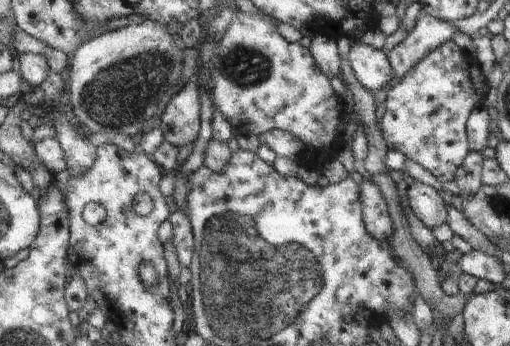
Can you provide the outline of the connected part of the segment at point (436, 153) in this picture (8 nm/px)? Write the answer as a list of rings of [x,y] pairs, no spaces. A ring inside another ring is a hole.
[[[451,40],[441,43],[413,65],[398,83],[390,84],[384,91],[382,104],[385,111],[378,124],[383,142],[388,149],[398,150],[407,159],[422,166],[439,182],[453,181],[454,170],[470,151],[465,132],[466,120],[473,109],[482,106],[488,88],[473,55],[460,50]]]

